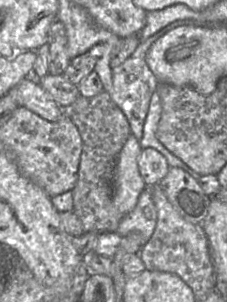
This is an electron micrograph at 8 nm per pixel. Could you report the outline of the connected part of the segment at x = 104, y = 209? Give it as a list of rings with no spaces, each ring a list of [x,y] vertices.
[[[106,91],[93,96],[80,95],[65,111],[78,129],[82,152],[75,186],[71,190],[72,212],[82,223],[84,233],[114,232],[124,217],[113,201],[114,171],[120,151],[131,134],[129,122]]]

